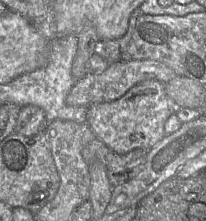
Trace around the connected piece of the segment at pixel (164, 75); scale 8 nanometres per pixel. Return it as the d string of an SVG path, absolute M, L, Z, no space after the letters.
M145 59L125 62L123 60L111 64L104 72L99 74L87 73L76 82L69 92L66 103L72 107L90 107L94 104L111 102L120 99L132 87L146 80L155 79L164 84L177 77L169 66L162 62Z

